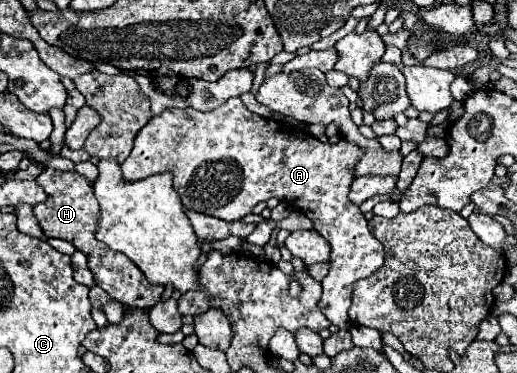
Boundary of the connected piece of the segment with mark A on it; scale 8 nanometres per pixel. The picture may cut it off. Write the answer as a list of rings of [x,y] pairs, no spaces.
[[[230,98],[226,104],[208,112],[200,112],[194,108],[168,108],[162,114],[152,116],[152,120],[138,132],[134,148],[128,160],[122,164],[122,176],[124,180],[134,182],[150,174],[170,170],[174,176],[174,190],[178,192],[184,208],[228,222],[242,220],[258,202],[266,202],[270,198],[278,198],[294,210],[302,210],[314,222],[318,234],[324,236],[332,246],[332,268],[322,280],[322,296],[318,308],[340,330],[348,330],[348,308],[352,302],[354,282],[368,278],[384,264],[384,246],[370,234],[364,214],[348,198],[350,184],[354,180],[354,168],[362,158],[362,152],[364,150],[360,146],[346,138],[342,138],[338,144],[322,144],[308,132],[304,134],[304,130],[296,126],[288,128],[288,124],[284,122],[262,118],[246,110],[240,98]]]

